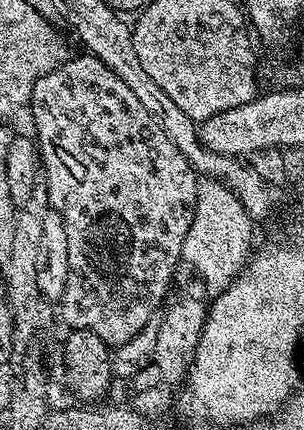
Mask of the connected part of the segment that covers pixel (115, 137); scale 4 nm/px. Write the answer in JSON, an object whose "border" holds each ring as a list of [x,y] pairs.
{"border":[[[88,54],[81,57],[70,58],[63,66],[51,70],[51,74],[43,74],[39,82],[35,82],[31,109],[33,108],[33,124],[37,127],[36,143],[39,145],[39,164],[43,169],[43,179],[49,195],[49,206],[52,211],[58,212],[63,218],[67,230],[67,286],[63,298],[59,302],[59,312],[65,315],[70,329],[91,330],[91,334],[99,334],[103,342],[110,346],[120,346],[131,342],[135,334],[139,334],[144,328],[150,327],[149,319],[158,315],[159,309],[166,303],[170,295],[169,283],[177,272],[177,264],[182,263],[181,251],[183,242],[187,238],[187,230],[191,230],[191,222],[197,205],[197,189],[199,187],[199,173],[193,169],[183,158],[179,146],[171,142],[159,126],[159,122],[135,98],[135,93],[115,74],[115,70],[109,70],[99,62],[99,58]]]}

